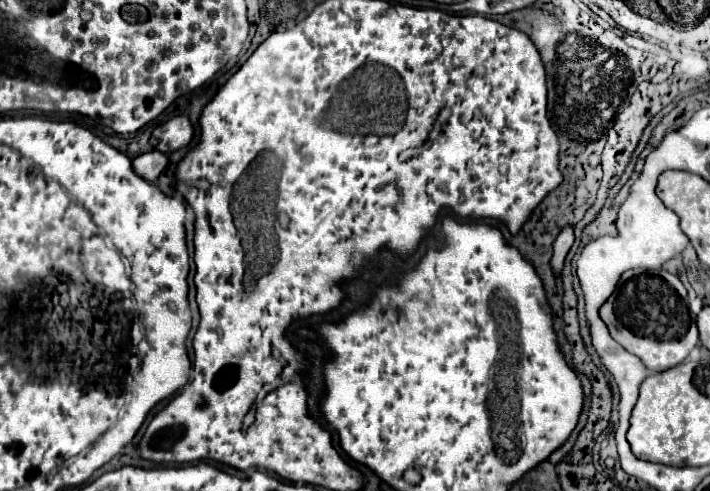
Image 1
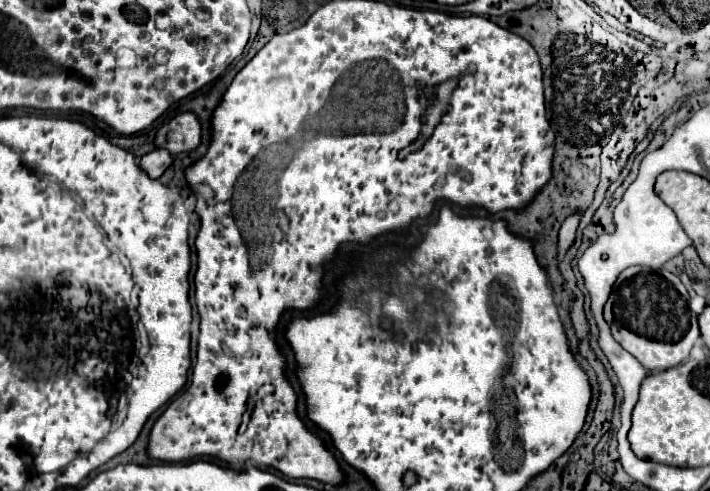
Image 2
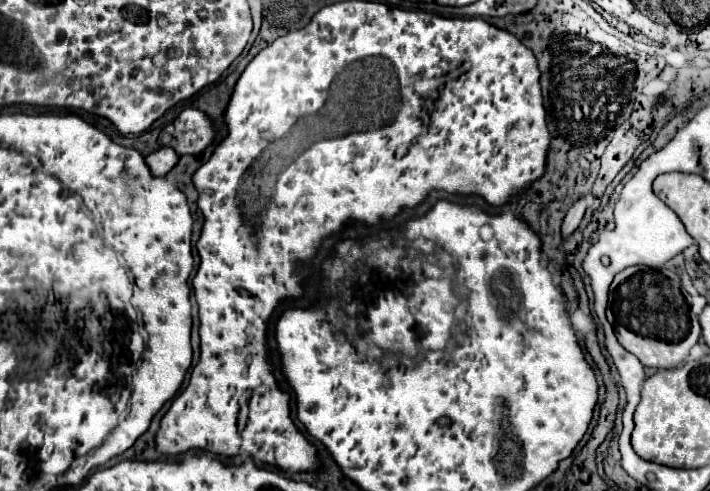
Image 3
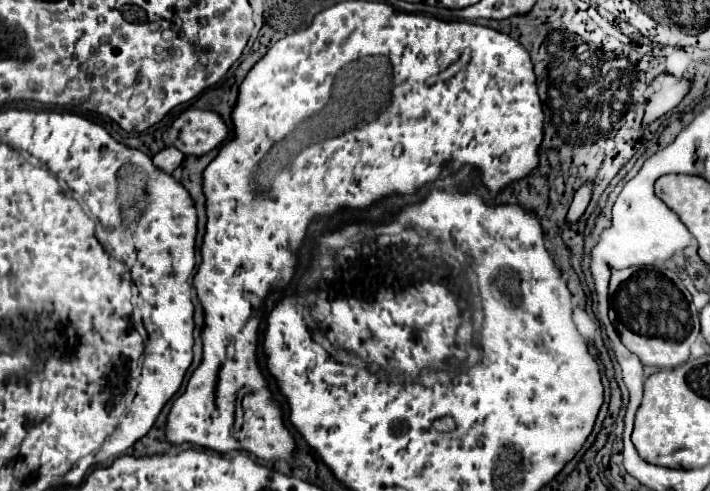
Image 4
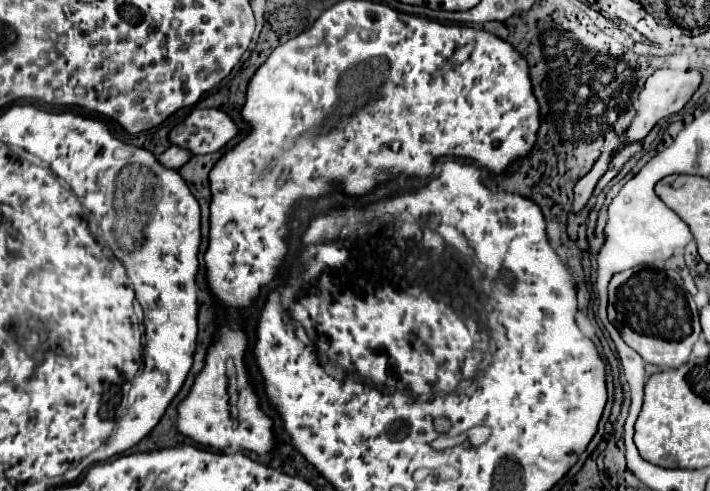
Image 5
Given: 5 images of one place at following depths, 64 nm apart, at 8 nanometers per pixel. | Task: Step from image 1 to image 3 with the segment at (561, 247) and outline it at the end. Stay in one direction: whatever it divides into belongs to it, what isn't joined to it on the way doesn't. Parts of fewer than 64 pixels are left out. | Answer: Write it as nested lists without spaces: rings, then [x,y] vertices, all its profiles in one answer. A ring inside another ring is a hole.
[[[580,198],[576,204],[572,204],[572,208],[568,210],[568,214],[566,214],[566,218],[564,218],[562,236],[570,236],[570,234],[578,228],[578,224],[580,224],[584,212],[586,212],[586,198]]]

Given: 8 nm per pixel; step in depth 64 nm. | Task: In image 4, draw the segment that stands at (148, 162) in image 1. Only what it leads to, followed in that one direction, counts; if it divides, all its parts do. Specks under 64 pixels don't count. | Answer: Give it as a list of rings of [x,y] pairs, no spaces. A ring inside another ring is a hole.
[[[164,148],[162,152],[158,152],[154,158],[154,164],[160,168],[160,170],[164,170],[164,172],[174,172],[180,164],[182,164],[182,160],[184,160],[184,154],[180,152],[180,150],[176,150],[176,148]]]

